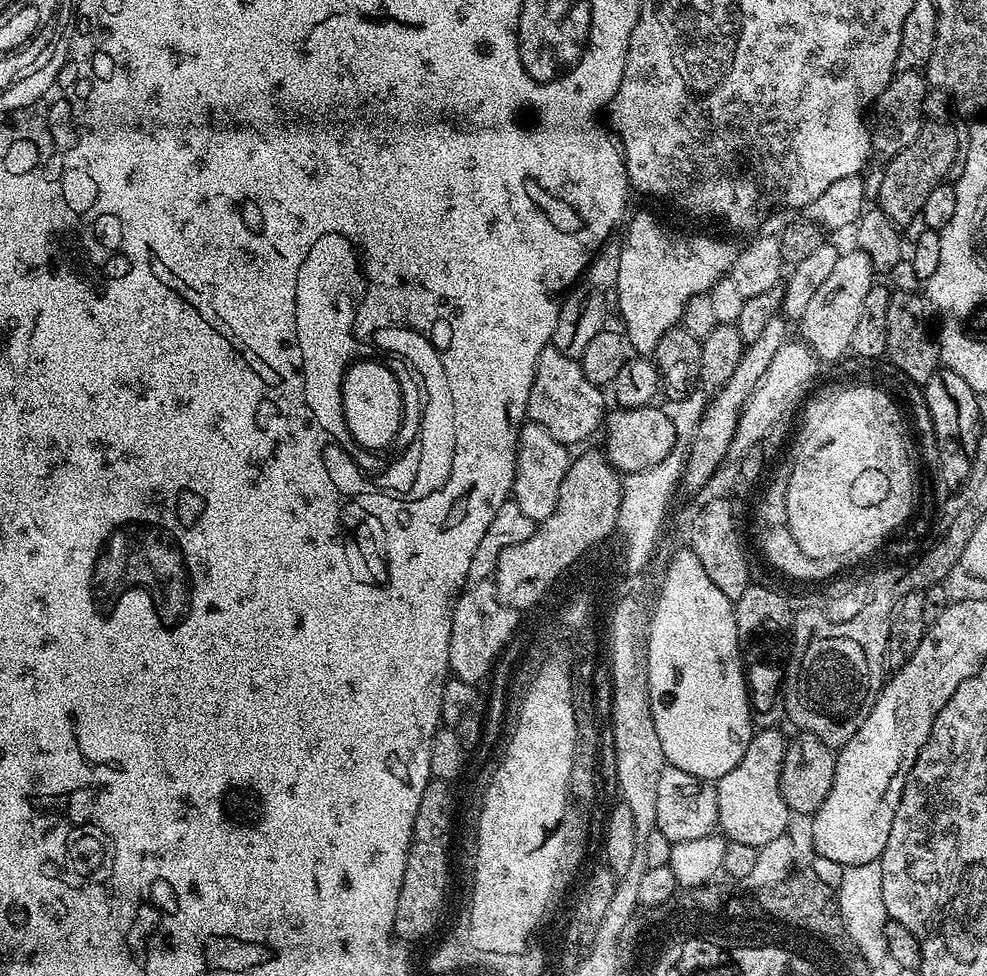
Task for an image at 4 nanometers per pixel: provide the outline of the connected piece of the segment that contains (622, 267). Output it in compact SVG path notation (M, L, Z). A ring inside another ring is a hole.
M640 212L630 220L628 229L627 224L623 229L624 245L615 257L614 304L620 307L631 351L652 354L662 334L683 321L686 302L711 292L722 277L731 273L738 248L728 240L715 240L712 236L671 236L648 212Z

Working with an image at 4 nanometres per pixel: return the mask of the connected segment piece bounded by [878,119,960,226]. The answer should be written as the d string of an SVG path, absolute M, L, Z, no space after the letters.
M927 119L923 121L920 125L918 137L912 139L902 151L895 153L889 159L892 161L888 165L883 165L878 207L886 214L886 218L890 218L892 224L903 226L903 224L910 223L912 219L915 221L919 217L922 206L926 206L926 197L929 196L930 190L934 190L934 186L945 183L951 164L960 154L958 134L950 125L951 123L941 120Z

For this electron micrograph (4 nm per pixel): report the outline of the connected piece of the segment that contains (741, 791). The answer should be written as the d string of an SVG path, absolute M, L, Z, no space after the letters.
M779 727L761 728L753 735L742 762L721 780L715 781L718 794L718 828L729 841L760 849L789 831L790 813L782 798L780 771L784 761L786 736Z

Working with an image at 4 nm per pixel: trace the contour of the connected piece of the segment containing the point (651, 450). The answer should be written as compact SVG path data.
M660 406L647 408L622 408L617 407L616 412L609 411L602 425L604 445L602 451L609 462L621 474L644 471L661 462L674 450L677 437L675 426Z

